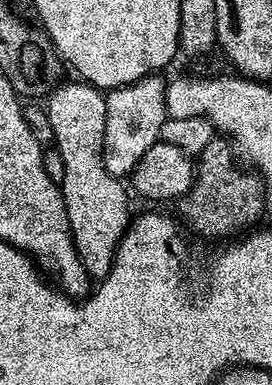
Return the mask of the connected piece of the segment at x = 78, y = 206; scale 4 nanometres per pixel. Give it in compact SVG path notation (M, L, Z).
M73 81L59 83L44 109L54 130L55 149L63 162L63 182L59 186L70 221L72 241L89 277L101 280L112 269L117 247L131 227L129 189L105 166L105 95L85 81Z

